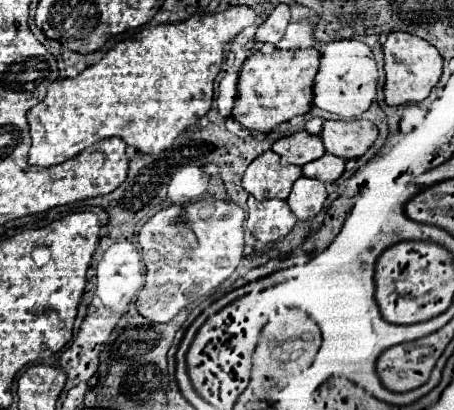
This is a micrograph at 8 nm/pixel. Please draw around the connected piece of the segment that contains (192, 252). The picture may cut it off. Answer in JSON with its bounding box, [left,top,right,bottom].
[137,199,243,323]

